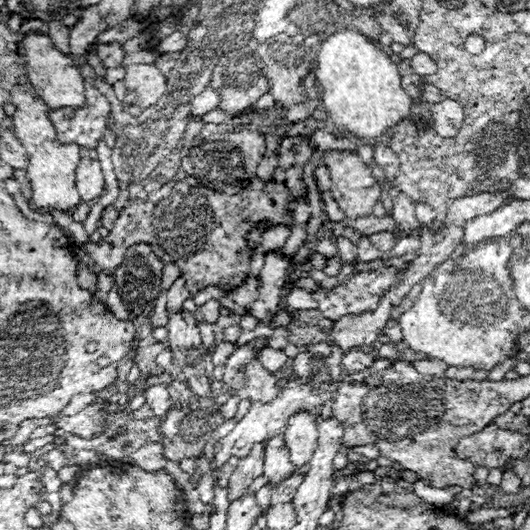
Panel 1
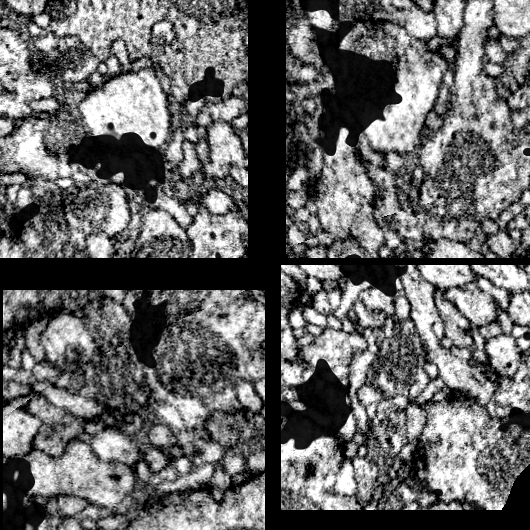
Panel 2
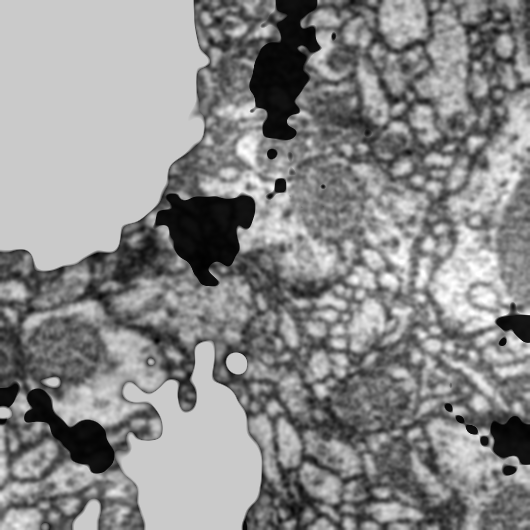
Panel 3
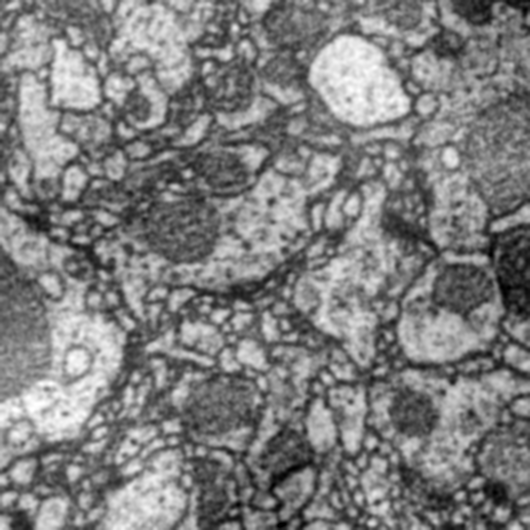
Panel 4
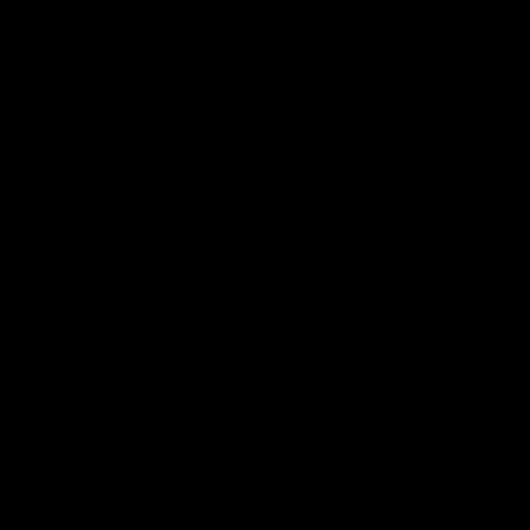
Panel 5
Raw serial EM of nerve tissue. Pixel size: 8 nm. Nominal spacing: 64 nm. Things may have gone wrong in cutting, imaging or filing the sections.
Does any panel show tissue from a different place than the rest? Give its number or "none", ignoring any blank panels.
none

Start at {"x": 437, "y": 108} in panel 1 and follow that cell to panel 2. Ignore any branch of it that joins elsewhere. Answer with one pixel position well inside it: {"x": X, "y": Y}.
{"x": 162, "y": 32}

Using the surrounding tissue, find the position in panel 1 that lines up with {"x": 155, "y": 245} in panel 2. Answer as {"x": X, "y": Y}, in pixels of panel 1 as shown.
{"x": 226, "y": 152}

